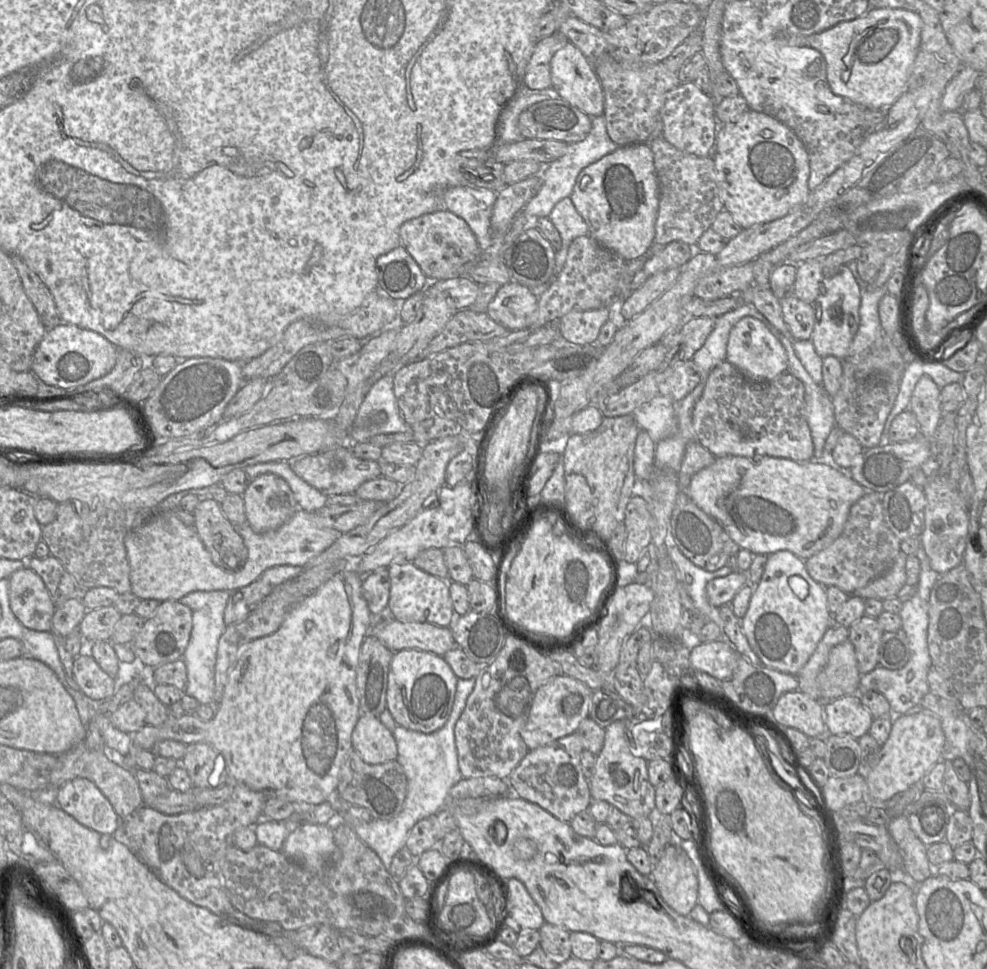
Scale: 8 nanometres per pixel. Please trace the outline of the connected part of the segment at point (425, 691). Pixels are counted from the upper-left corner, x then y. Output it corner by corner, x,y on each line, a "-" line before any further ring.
419,649
395,652
390,663
387,708
398,726
431,734
449,719
456,695
458,678
443,656

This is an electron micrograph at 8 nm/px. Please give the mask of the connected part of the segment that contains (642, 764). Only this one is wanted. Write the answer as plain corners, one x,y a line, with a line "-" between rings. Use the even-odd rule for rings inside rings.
614,721
605,728
604,745
596,755
594,773
588,781
592,800
607,801
630,819
654,817
655,787
649,781
647,764
646,759
631,753
626,739
624,721

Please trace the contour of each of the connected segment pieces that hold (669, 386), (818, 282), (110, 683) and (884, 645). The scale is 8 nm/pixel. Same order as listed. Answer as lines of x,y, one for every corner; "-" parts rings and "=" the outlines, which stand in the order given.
692,361
678,365
672,375
659,386
659,395
677,402
686,397
700,382
700,371
=
819,259
797,264
793,295
805,303
813,304
821,291
823,277
824,269
=
92,656
74,658
73,678
80,690
92,700
107,700
114,694
115,679
104,672
=
884,631
879,647
879,666
889,670
903,668
910,659
909,640
905,631

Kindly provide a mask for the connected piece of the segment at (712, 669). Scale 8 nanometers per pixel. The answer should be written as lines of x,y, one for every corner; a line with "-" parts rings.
725,639
701,642
690,650
690,667
719,681
729,679
738,665
738,652

